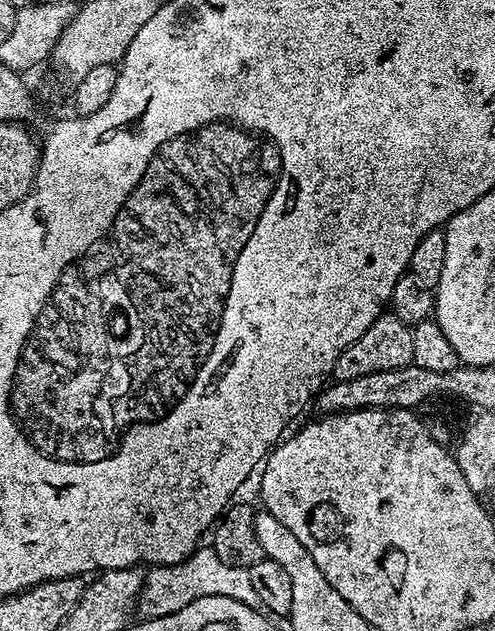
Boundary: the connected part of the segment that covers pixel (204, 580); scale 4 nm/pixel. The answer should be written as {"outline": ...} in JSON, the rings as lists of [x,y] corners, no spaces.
{"outline":[[[214,547],[196,548],[188,555],[186,561],[178,561],[176,565],[155,565],[142,578],[141,597],[147,601],[158,598],[171,601],[179,595],[201,599],[205,595],[225,595],[227,599],[237,599],[246,605],[259,605],[257,591],[253,591],[253,579],[250,568],[243,568],[239,564],[226,562]]]}

